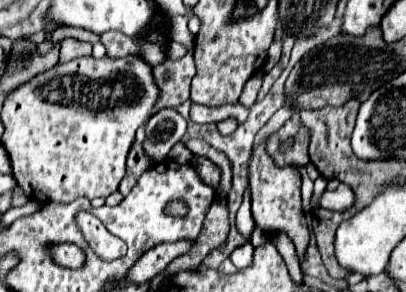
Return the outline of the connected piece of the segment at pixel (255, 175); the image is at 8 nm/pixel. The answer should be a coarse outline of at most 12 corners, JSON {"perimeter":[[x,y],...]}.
{"perimeter":[[266,139],[250,161],[256,225],[284,231],[304,259],[310,233],[296,165],[278,167]]}

